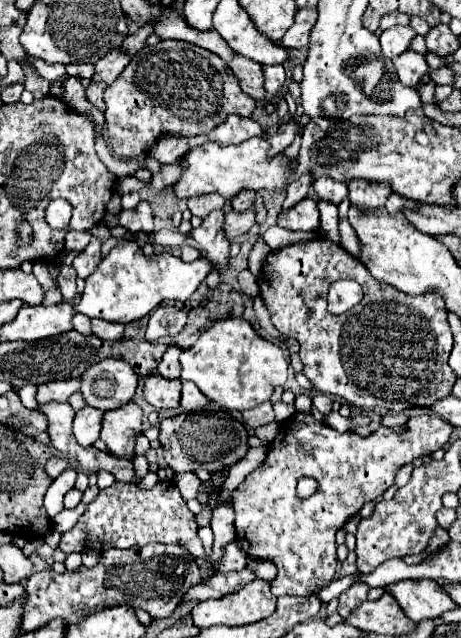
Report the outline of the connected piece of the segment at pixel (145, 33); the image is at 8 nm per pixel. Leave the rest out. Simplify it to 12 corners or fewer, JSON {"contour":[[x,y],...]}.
{"contour":[[151,24],[139,28],[135,34],[125,38],[123,50],[131,56],[145,46]]}

